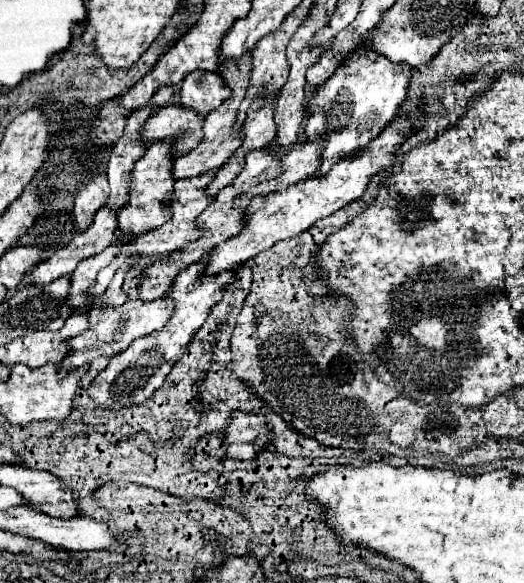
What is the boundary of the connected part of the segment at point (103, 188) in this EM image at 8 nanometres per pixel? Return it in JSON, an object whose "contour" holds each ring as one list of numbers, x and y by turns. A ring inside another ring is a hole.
{"contour":[[97,175,95,179,91,179,91,183,85,183,81,187,81,191,77,193,77,199,75,199,75,209,73,209,73,217,75,217,77,225,81,227,81,231,89,229,95,213,101,207,105,207,107,199,109,199,109,187,107,187,105,175]]}

